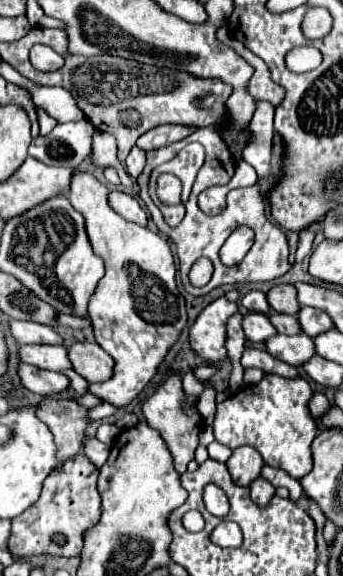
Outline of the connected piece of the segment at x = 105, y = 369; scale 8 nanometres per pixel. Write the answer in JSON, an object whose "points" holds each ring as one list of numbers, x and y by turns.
{"points":[[72,343,68,353,74,371,88,383,102,383,112,377,114,361,98,343]]}

